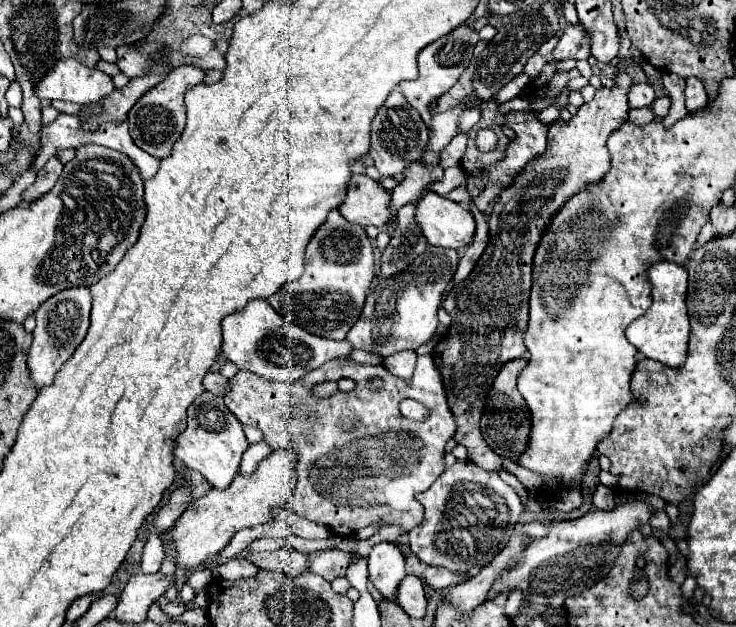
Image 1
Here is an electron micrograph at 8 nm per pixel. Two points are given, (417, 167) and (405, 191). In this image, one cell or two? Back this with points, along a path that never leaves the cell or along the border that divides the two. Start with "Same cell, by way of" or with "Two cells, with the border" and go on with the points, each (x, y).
Same cell, by way of (418, 181)

